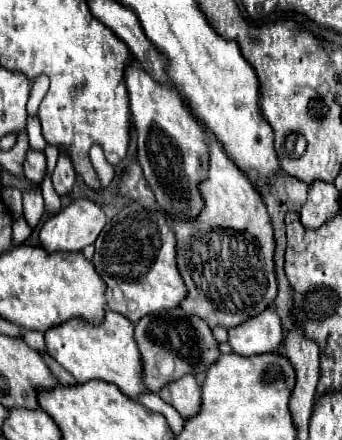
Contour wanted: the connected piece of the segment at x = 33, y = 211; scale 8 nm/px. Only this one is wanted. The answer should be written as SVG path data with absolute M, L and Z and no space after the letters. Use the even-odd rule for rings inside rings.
M28 190L22 194L23 197L23 216L30 228L34 228L44 212L44 200L40 190Z

